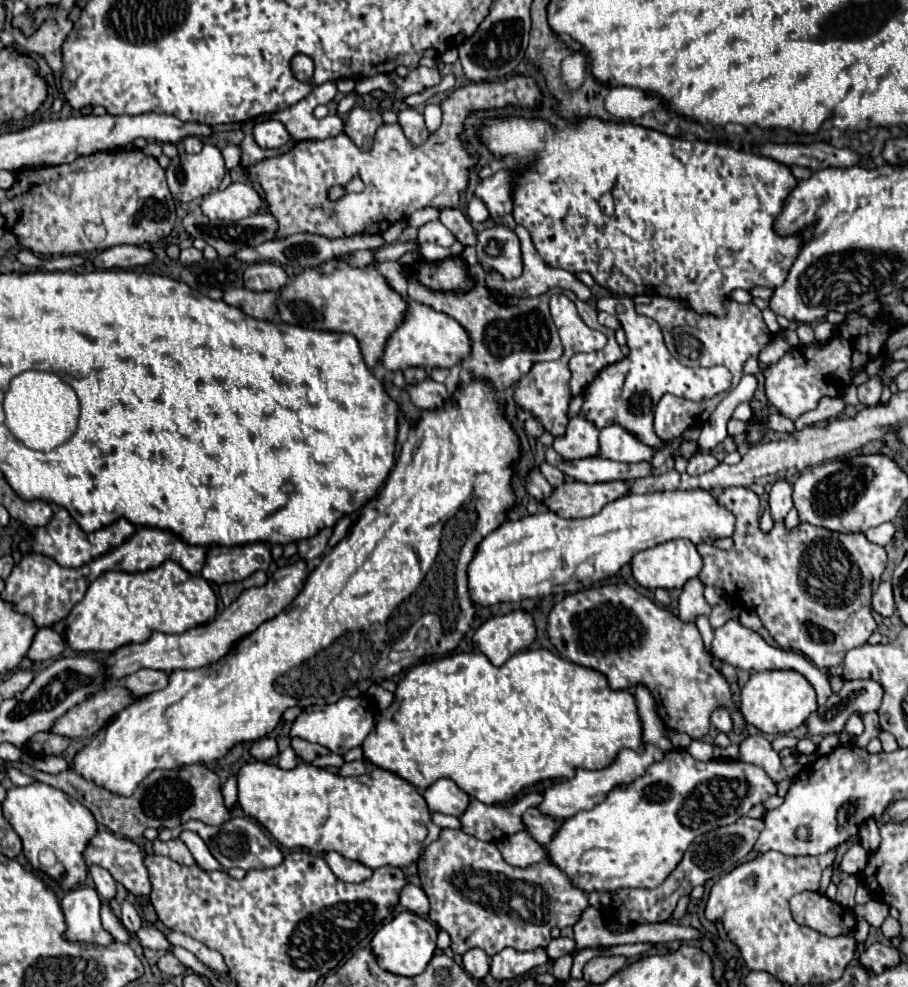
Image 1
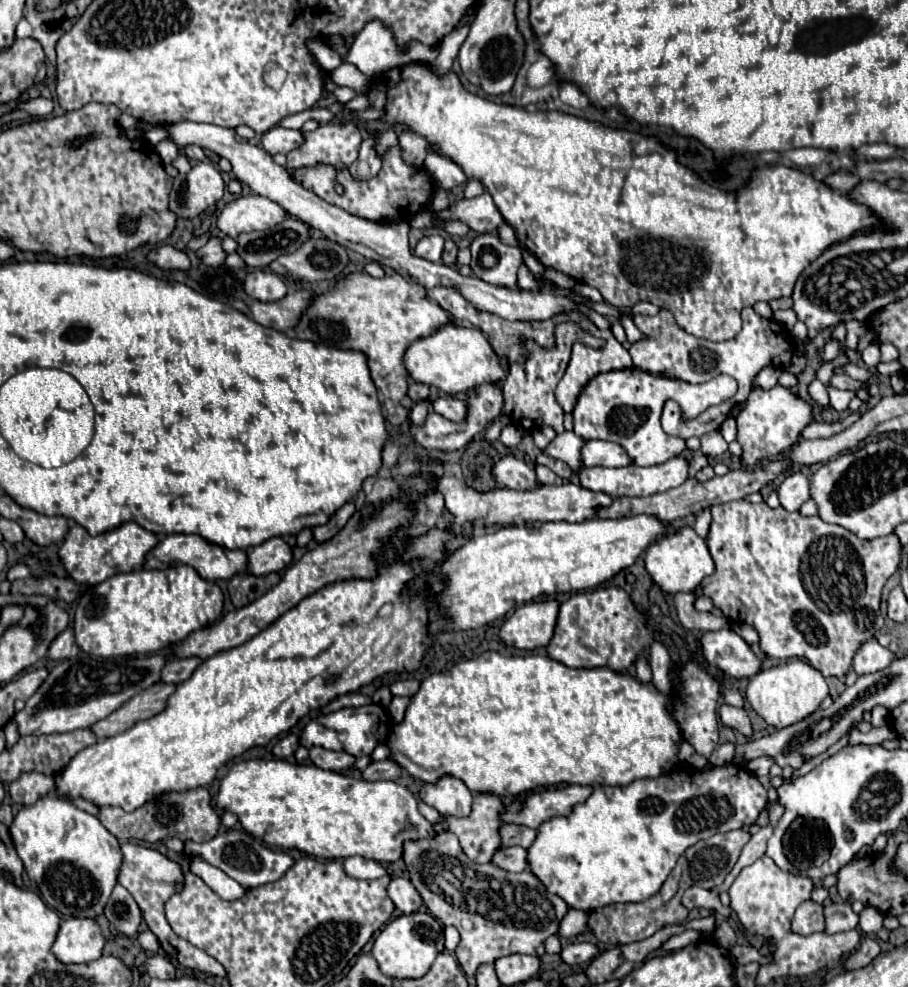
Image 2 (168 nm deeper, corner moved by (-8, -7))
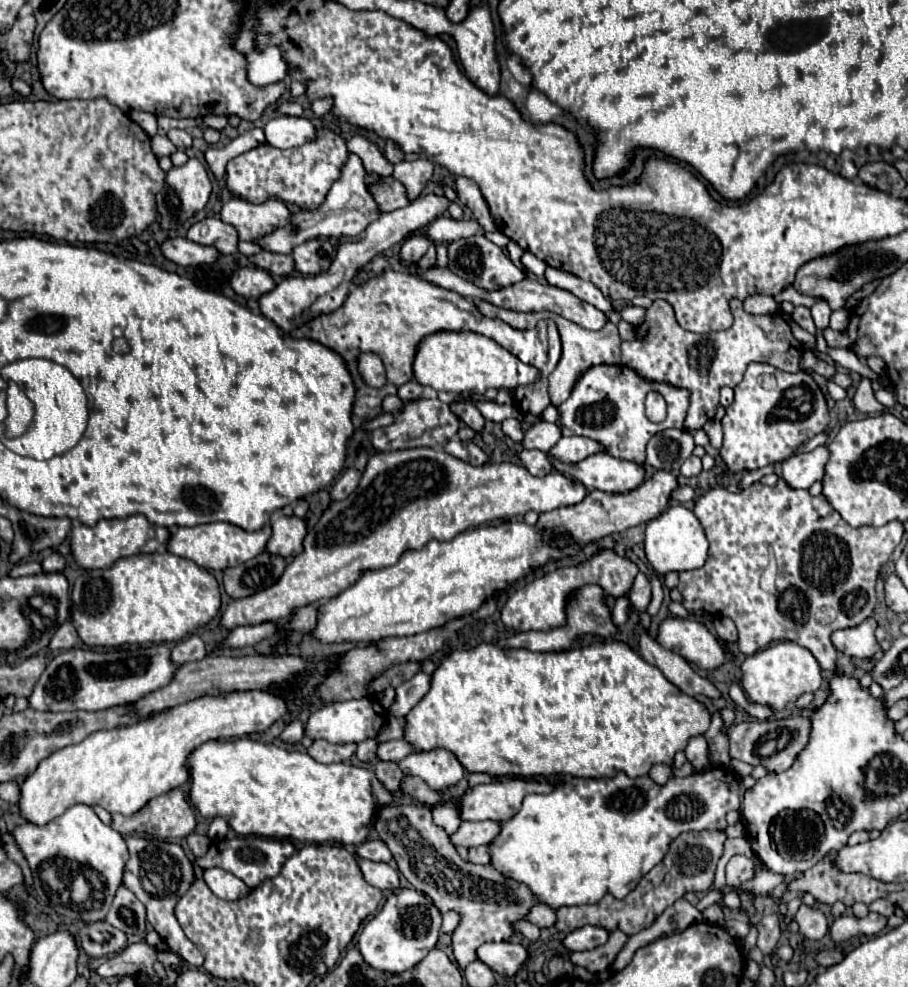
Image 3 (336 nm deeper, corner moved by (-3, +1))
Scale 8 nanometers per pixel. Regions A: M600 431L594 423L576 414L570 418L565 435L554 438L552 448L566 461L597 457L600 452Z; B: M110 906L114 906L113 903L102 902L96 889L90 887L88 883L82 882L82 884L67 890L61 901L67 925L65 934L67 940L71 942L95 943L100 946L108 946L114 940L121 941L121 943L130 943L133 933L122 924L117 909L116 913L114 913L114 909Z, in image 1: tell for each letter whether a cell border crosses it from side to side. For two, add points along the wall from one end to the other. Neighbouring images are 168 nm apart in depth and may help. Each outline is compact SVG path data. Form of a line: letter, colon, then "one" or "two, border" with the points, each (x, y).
A: one
B: two, border (102, 902), (100, 906), (101, 926), (115, 939)

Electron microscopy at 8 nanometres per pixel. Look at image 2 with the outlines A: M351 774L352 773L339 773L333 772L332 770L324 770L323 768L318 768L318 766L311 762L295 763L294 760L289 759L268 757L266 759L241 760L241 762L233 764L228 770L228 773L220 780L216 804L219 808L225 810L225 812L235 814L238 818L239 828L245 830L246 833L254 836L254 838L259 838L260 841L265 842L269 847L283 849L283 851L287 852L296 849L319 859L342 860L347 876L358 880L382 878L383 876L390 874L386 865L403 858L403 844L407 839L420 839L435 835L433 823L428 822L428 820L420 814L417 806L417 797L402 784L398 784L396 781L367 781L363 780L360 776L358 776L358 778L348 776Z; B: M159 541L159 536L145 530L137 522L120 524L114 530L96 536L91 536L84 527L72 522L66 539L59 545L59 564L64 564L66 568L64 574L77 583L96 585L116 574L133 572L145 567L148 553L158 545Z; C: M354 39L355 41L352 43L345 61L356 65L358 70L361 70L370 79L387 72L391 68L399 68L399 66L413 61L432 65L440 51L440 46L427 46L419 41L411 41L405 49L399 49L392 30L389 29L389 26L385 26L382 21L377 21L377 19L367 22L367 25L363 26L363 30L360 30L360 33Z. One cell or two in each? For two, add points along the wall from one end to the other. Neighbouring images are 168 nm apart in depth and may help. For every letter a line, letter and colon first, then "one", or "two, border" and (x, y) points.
A: two, border (342, 860), (350, 855), (361, 855), (375, 859), (385, 865)
B: one
C: one

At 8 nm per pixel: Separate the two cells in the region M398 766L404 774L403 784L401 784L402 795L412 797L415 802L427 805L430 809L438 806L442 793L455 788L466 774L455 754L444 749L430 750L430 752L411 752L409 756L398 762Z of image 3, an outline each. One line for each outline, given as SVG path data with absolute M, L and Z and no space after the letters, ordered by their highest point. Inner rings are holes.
M444 749L411 752L398 766L404 775L419 777L428 789L442 793L455 788L466 774L455 754Z
M404 775L403 784L401 784L401 793L412 797L419 804L427 805L430 809L438 806L442 797L442 792L428 789L427 784L421 778L406 775Z

